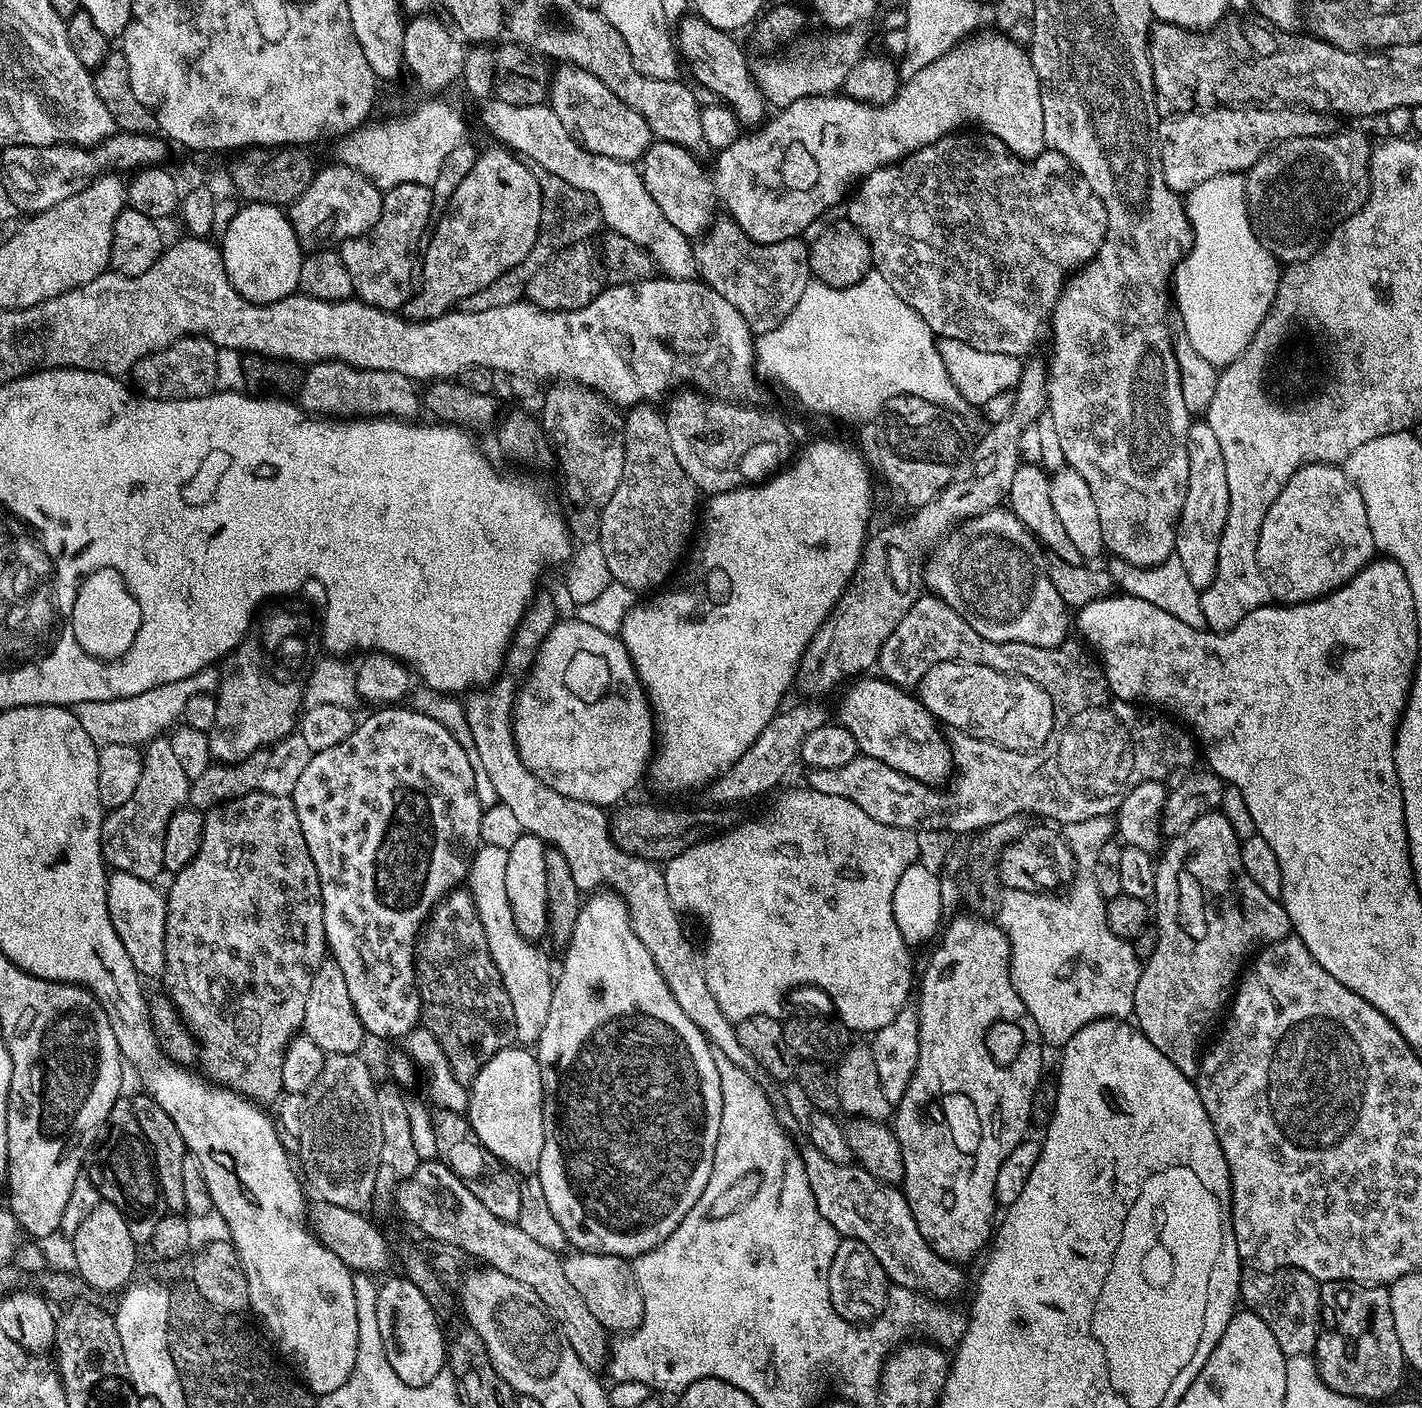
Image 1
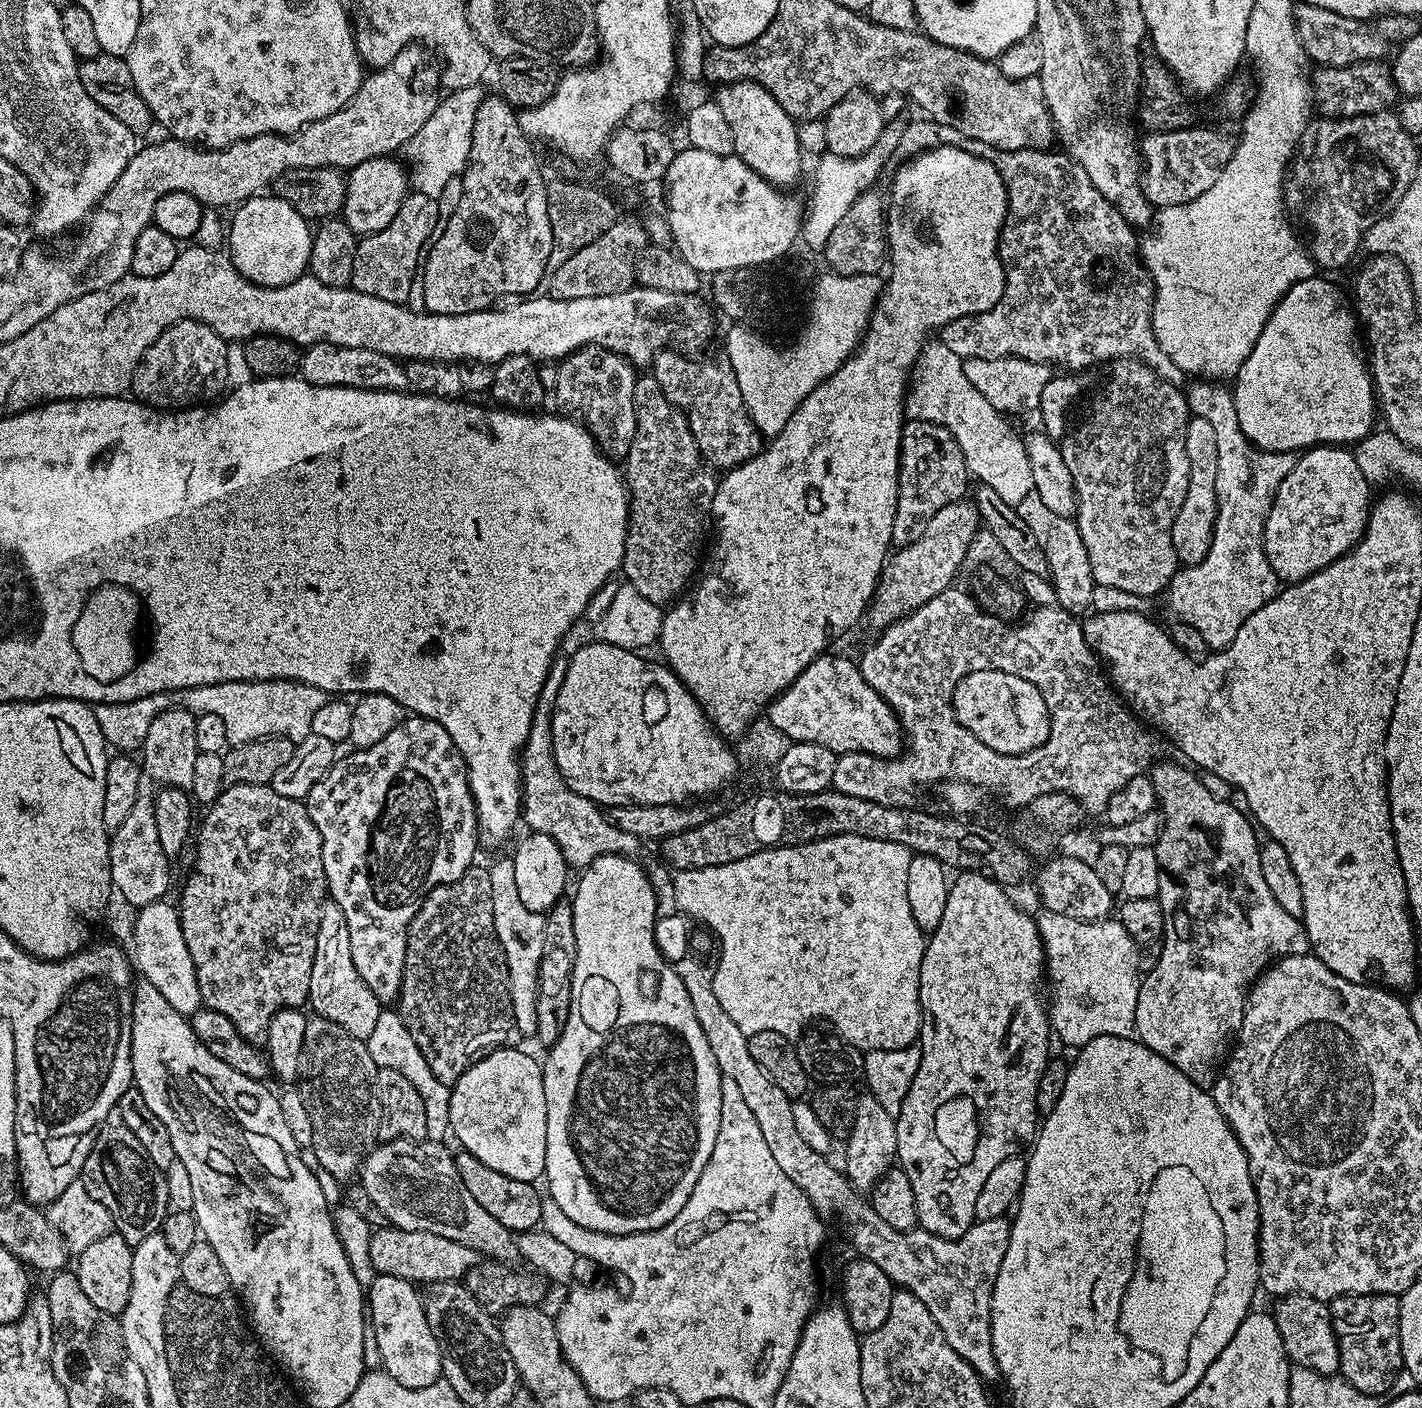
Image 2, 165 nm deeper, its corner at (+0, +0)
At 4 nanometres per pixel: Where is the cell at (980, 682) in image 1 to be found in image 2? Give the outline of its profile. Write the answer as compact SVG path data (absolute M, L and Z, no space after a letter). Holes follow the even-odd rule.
M993 668L974 670L963 676L952 692L952 709L974 738L1007 756L1022 756L1042 746L1052 725L1046 702L1034 682Z

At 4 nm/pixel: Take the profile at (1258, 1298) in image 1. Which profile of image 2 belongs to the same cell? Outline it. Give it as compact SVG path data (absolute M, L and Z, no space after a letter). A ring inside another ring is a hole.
M1297 1292L1279 1297L1273 1304L1276 1305L1271 1305L1270 1311L1278 1326L1278 1334L1282 1334L1282 1346L1289 1361L1295 1367L1335 1377L1340 1370L1340 1341L1336 1339L1332 1325L1331 1307L1323 1300Z

